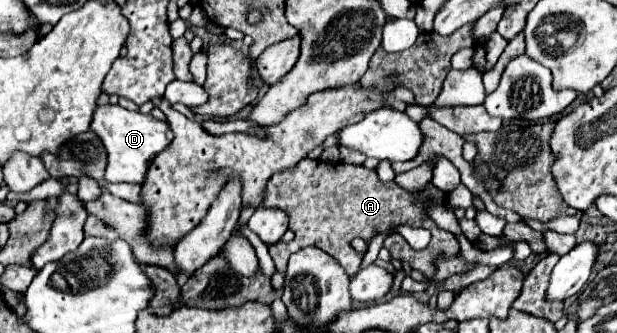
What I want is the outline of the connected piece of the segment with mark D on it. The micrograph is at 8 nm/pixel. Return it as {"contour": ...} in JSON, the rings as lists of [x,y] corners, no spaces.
{"contour":[[[118,104],[96,106],[90,130],[98,134],[108,154],[108,166],[106,166],[106,176],[104,176],[106,182],[134,182],[134,184],[144,182],[144,176],[148,170],[146,166],[148,158],[162,152],[174,138],[166,122],[156,120],[150,114],[130,112]]]}

